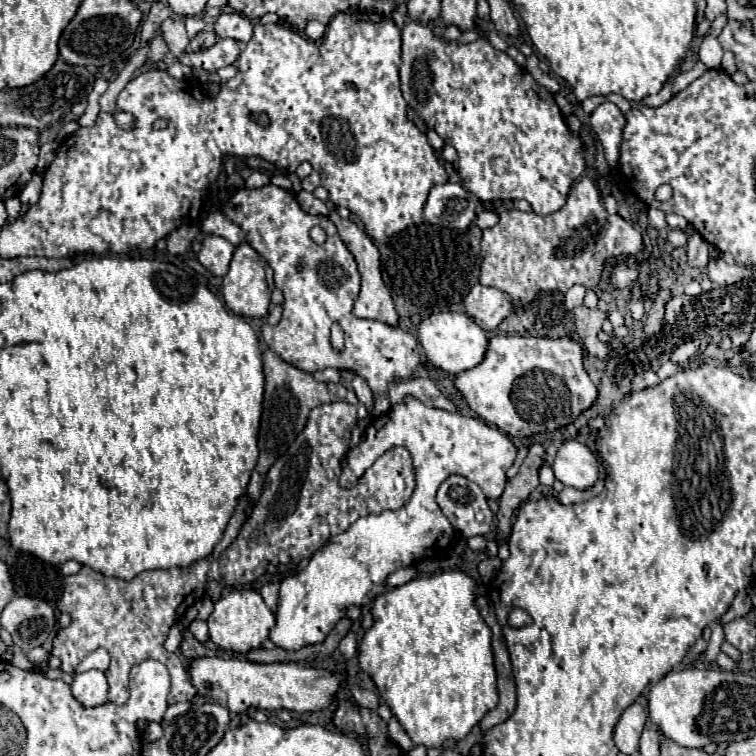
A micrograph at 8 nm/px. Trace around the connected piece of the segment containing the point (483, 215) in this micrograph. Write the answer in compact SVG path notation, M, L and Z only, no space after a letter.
M483 210L477 214L479 218L478 226L481 229L491 228L499 221L499 216L491 210Z

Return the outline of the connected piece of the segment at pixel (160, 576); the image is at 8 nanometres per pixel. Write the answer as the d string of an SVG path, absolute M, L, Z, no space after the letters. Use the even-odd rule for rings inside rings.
M203 558L203 560L197 560L193 562L193 566L189 568L169 568L169 569L157 569L151 570L151 572L141 572L137 574L133 580L129 582L123 582L123 580L117 580L117 578L107 578L95 570L91 570L89 566L83 566L79 570L79 574L73 574L73 576L65 576L63 580L63 596L57 604L57 608L61 612L67 612L71 614L73 622L69 628L61 630L57 634L57 644L53 644L53 656L61 658L61 670L67 672L67 674L73 674L77 664L87 656L91 654L93 650L97 648L105 648L111 656L111 664L109 668L105 670L105 678L109 682L109 702L115 702L115 704L125 704L127 698L129 698L129 686L127 686L127 678L129 678L129 670L139 664L141 660L159 660L161 664L167 666L167 670L171 672L171 692L169 692L169 704L177 704L177 702L189 702L193 696L195 696L195 688L191 686L189 678L187 678L187 672L185 672L185 666L181 662L181 658L177 654L169 654L165 648L163 648L163 640L167 638L169 630L173 624L177 624L181 621L186 613L187 605L189 601L195 602L202 598L206 589L206 582L208 580L207 570L209 570L209 558Z

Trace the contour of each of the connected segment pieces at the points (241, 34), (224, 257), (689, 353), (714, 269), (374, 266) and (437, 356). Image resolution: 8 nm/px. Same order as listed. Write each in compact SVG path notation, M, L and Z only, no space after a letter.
M237 12L221 14L215 20L215 34L219 38L233 38L241 44L247 44L253 36L253 22Z
M205 236L203 248L197 254L199 264L203 264L213 276L225 276L229 270L229 262L233 256L235 246L229 244L221 236Z
M697 340L697 342L691 342L691 344L679 346L679 348L671 354L671 360L673 360L675 364L679 364L679 366L685 366L685 364L689 364L689 360L691 360L693 356L697 356L697 352L699 352L699 340Z
M723 258L711 260L711 262L707 264L707 276L709 276L715 284L719 284L719 286L735 284L735 282L743 280L747 274L749 274L749 270L747 270L745 266L727 264Z
M331 212L329 218L331 218L331 222L337 226L341 240L345 242L345 246L349 248L349 252L355 256L357 266L359 266L359 274L361 274L361 292L359 292L359 298L355 300L353 314L355 314L357 318L381 320L381 322L385 322L385 324L397 326L397 324L399 324L399 316L397 316L397 312L395 312L393 298L391 298L389 290L387 290L387 286L383 284L383 278L381 278L381 262L379 262L379 250L375 248L373 240L371 240L363 230L359 230L359 226L357 226L353 220L341 218L337 212Z
M439 312L423 318L417 324L417 340L423 346L427 360L451 374L461 374L477 366L483 360L489 344L485 332L465 312Z

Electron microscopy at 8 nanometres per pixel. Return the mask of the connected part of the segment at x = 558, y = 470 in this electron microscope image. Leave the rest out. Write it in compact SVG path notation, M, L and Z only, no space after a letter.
M567 440L555 456L553 472L555 478L561 480L565 486L591 488L599 478L599 462L585 444Z

